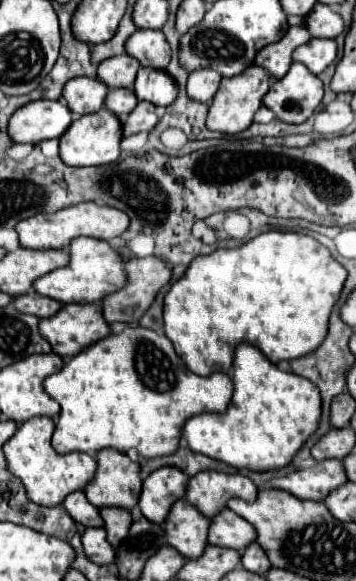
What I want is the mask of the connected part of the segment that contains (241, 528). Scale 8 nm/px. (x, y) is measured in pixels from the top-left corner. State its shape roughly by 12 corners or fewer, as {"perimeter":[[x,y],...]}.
{"perimeter":[[231,509],[213,517],[209,543],[245,551],[255,527]]}

